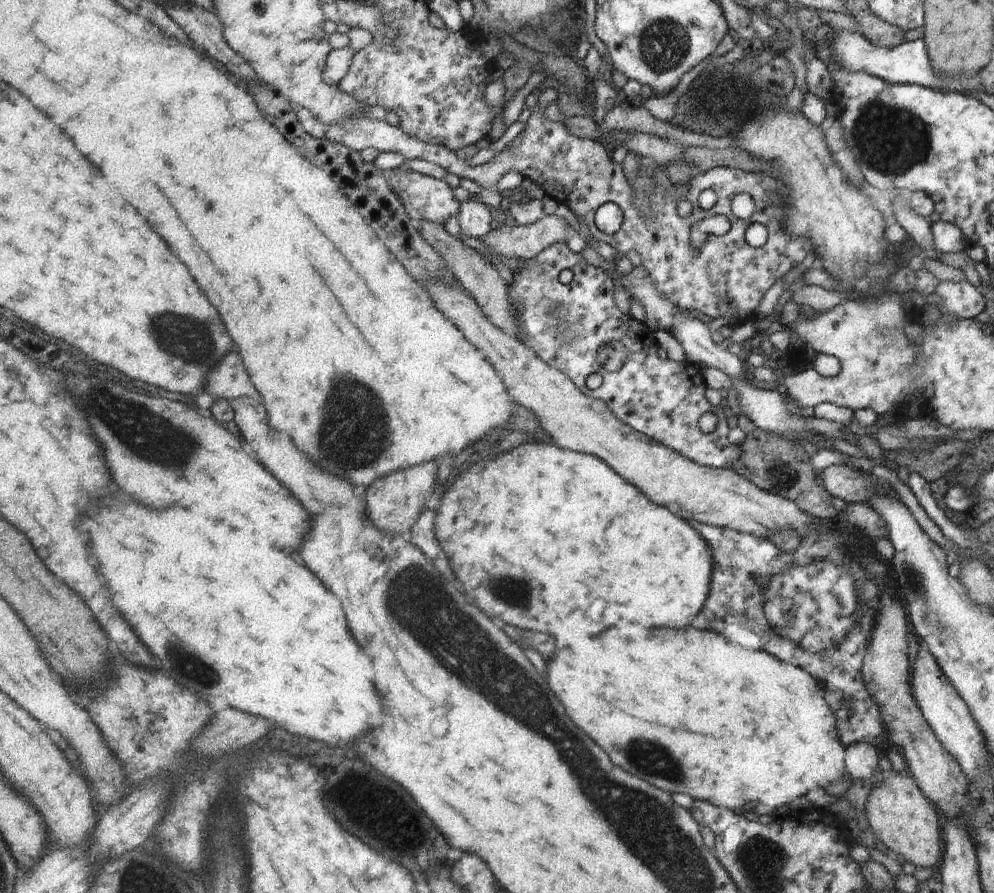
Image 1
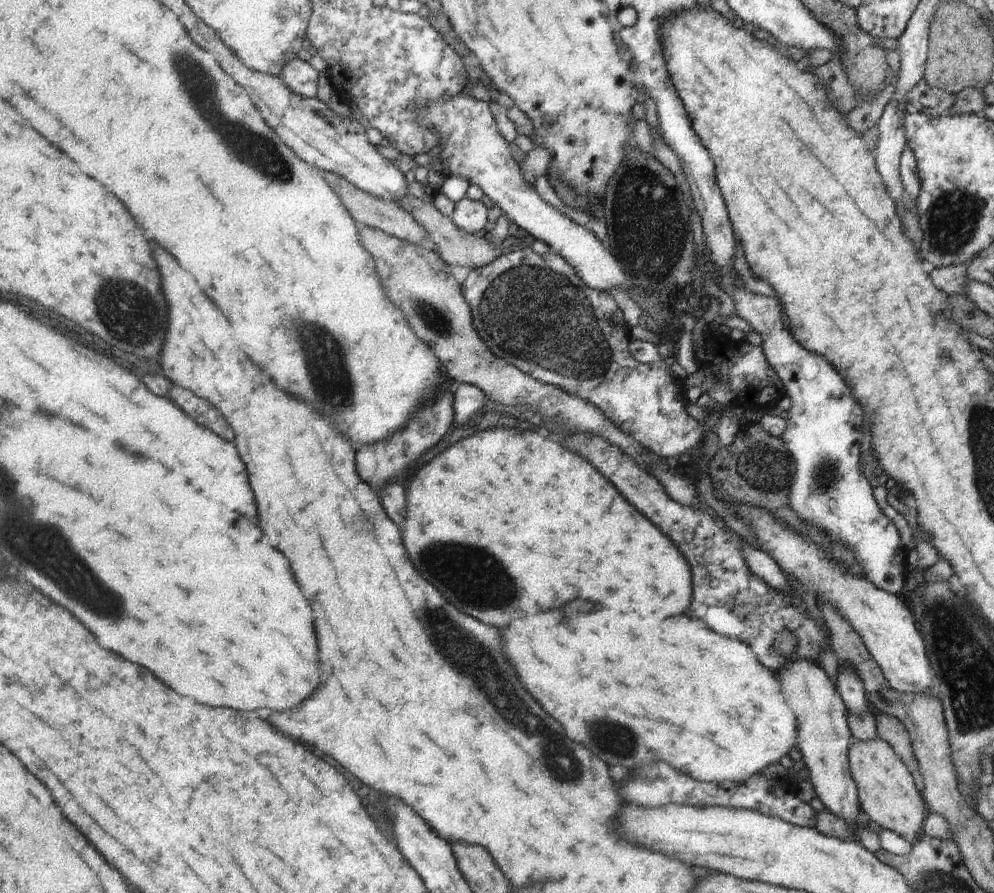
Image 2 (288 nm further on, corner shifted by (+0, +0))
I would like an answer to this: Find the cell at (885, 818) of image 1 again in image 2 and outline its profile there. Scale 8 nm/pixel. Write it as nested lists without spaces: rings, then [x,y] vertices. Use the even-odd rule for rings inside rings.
[[[853,740],[849,746],[849,774],[857,788],[861,812],[869,816],[871,826],[877,830],[889,830],[897,834],[903,842],[919,842],[919,838],[923,836],[923,822],[927,818],[927,810],[921,792],[915,788],[911,772],[905,768],[901,758],[897,758],[895,752],[881,740]]]

